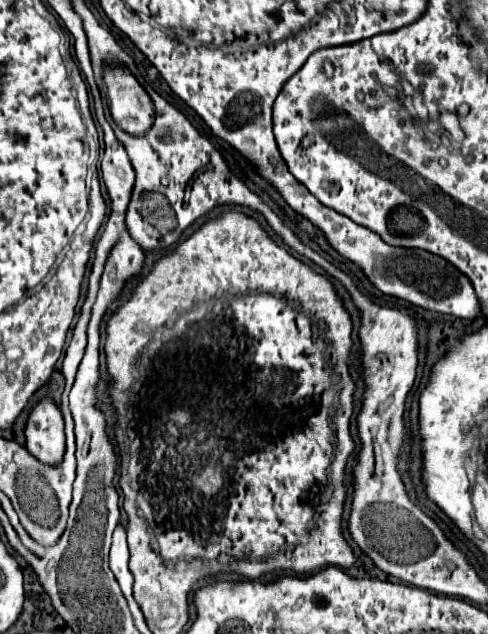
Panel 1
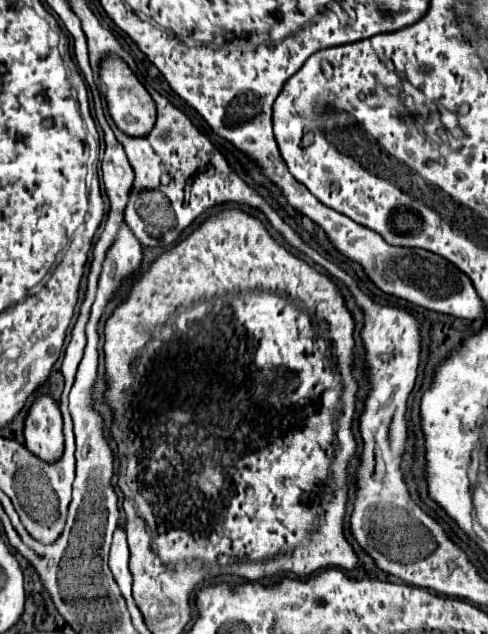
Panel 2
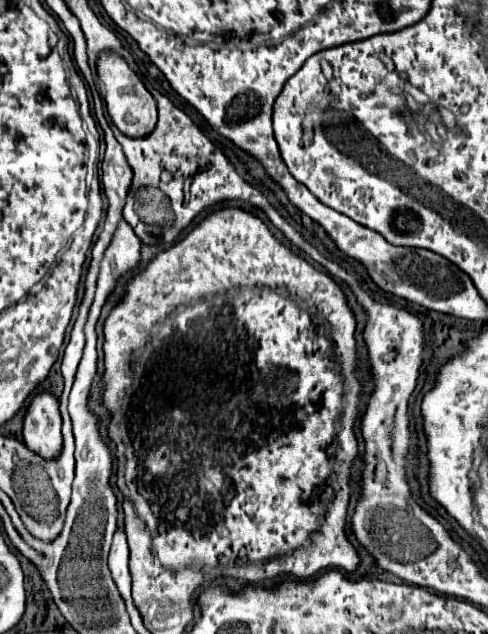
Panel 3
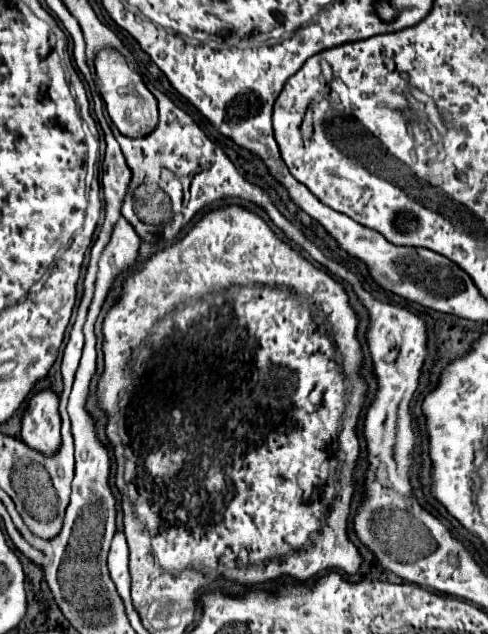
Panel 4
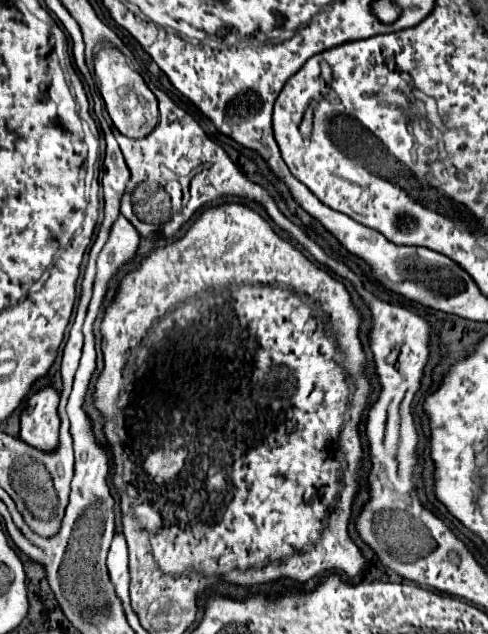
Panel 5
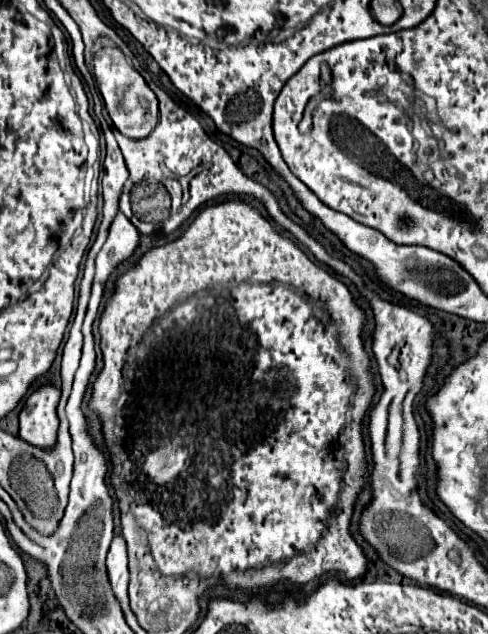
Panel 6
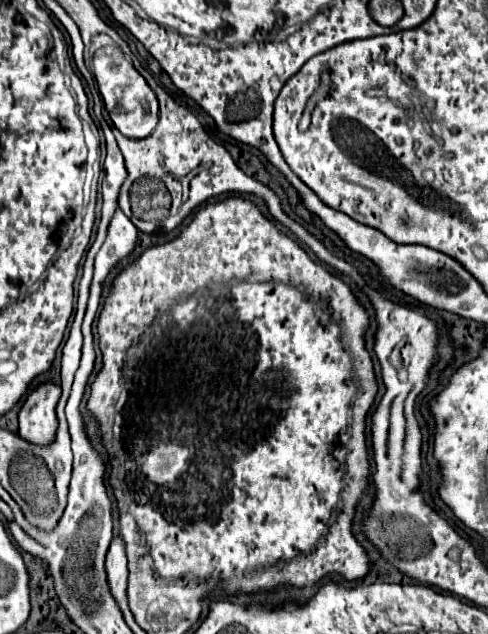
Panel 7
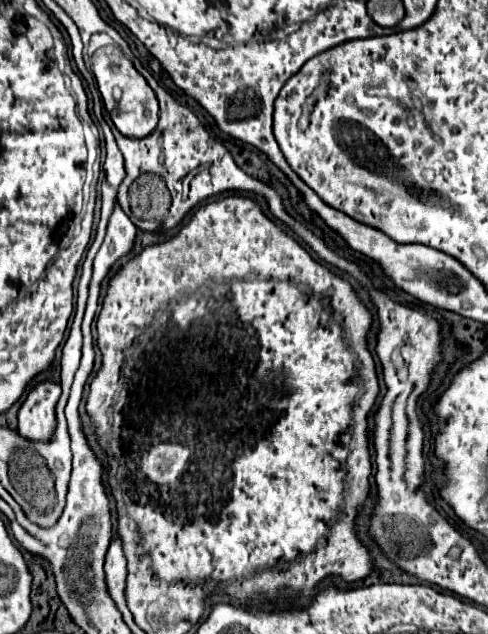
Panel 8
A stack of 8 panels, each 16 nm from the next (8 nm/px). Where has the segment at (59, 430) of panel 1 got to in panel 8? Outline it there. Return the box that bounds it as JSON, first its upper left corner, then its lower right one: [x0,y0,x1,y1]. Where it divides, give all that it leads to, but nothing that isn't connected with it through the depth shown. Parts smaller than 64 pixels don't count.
[18,380,60,440]

